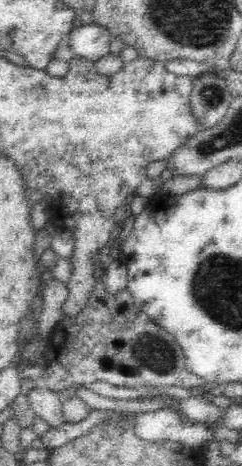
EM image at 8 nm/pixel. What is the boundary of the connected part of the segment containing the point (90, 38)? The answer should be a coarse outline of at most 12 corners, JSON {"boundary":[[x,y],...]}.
{"boundary":[[94,23],[69,32],[70,53],[95,63],[110,53],[111,32]]}

